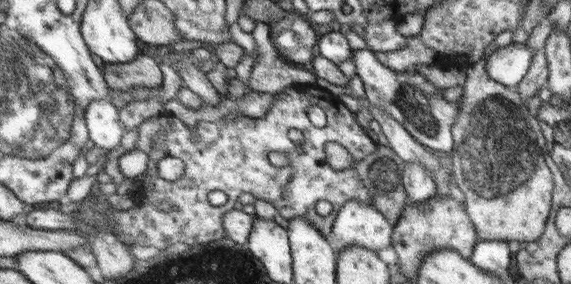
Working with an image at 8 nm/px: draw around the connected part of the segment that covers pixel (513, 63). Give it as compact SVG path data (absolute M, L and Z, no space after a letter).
M527 44L498 46L485 57L485 69L492 80L516 89L530 70L537 50Z

